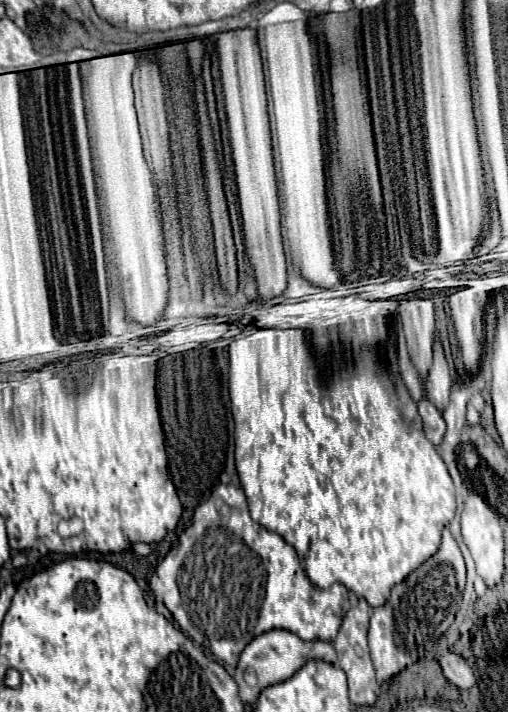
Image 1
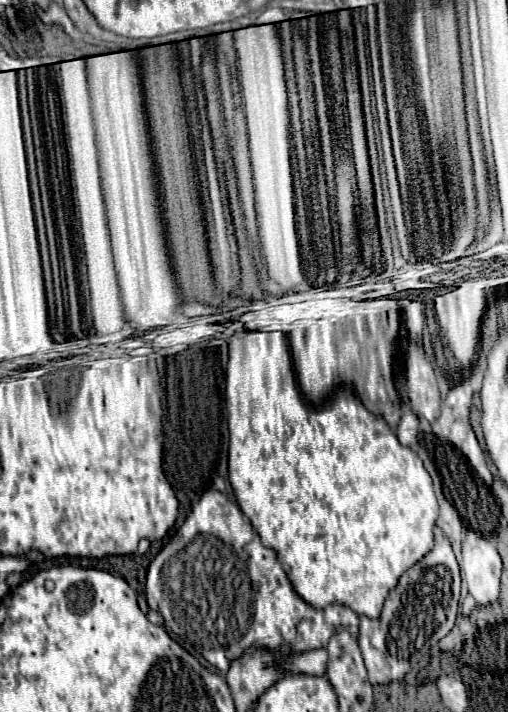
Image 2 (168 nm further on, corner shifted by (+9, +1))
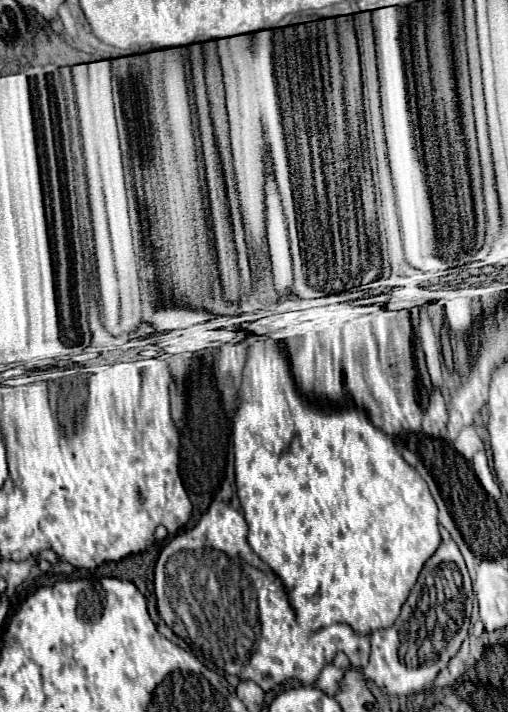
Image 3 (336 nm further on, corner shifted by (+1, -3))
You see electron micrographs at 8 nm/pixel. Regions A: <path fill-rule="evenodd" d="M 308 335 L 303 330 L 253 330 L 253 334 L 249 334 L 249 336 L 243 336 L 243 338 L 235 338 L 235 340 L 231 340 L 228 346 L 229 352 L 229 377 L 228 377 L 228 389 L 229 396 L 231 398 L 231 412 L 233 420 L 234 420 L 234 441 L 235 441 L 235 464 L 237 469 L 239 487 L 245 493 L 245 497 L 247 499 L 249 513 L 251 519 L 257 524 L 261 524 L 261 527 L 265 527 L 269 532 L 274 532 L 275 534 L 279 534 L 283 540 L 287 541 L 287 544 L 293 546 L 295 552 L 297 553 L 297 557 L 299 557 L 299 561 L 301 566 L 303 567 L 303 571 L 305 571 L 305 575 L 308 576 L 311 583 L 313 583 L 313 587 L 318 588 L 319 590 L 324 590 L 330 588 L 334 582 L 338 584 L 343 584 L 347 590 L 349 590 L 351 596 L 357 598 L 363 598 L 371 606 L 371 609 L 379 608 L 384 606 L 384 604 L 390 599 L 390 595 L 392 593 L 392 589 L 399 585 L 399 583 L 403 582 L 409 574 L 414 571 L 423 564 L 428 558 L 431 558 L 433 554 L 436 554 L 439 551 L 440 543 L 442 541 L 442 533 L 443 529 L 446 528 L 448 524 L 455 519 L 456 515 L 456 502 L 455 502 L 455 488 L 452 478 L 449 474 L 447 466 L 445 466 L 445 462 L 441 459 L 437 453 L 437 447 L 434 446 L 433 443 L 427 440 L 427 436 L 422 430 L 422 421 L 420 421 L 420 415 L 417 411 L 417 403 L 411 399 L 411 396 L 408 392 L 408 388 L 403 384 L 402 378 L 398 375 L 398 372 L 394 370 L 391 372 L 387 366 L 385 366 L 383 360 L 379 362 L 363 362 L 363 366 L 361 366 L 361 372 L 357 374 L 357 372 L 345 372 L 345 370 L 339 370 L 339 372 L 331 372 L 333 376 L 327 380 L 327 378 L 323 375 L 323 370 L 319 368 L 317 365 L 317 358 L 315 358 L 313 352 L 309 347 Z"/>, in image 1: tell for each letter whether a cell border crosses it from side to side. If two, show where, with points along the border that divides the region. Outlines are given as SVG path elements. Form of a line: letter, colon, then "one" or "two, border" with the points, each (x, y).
A: one

